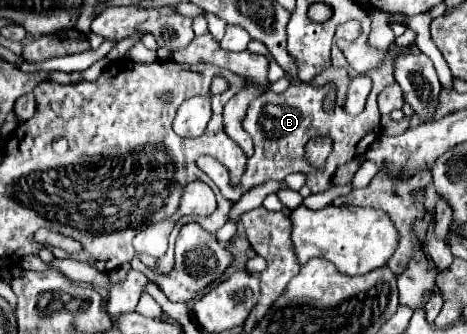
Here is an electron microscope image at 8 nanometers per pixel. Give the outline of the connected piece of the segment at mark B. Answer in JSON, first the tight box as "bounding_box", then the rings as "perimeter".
{"bounding_box":[221,51,396,201],"perimeter":[[[388,51],[384,61],[380,63],[380,67],[376,67],[374,71],[368,71],[366,75],[372,79],[374,87],[370,91],[370,99],[366,103],[366,109],[360,113],[360,117],[352,117],[344,111],[340,111],[340,107],[336,105],[332,113],[326,113],[322,103],[328,97],[328,91],[336,91],[336,83],[330,81],[322,87],[310,85],[310,83],[298,83],[298,85],[290,85],[284,93],[272,93],[272,91],[264,91],[262,95],[258,95],[258,99],[254,99],[254,103],[250,103],[246,119],[244,119],[244,129],[252,135],[254,139],[254,155],[248,159],[248,167],[240,179],[240,183],[236,187],[222,187],[221,194],[230,199],[230,201],[238,201],[250,187],[260,185],[264,181],[270,179],[284,179],[290,173],[302,173],[308,179],[310,191],[312,193],[320,193],[320,191],[328,191],[332,185],[332,175],[334,173],[316,173],[312,167],[308,167],[302,161],[302,153],[304,153],[304,145],[308,143],[310,137],[314,135],[328,135],[334,139],[334,171],[344,165],[346,161],[356,157],[356,149],[358,143],[362,141],[362,145],[370,147],[370,143],[378,137],[376,131],[380,131],[380,111],[376,105],[376,95],[394,83],[394,61],[396,61],[396,53]]]}

